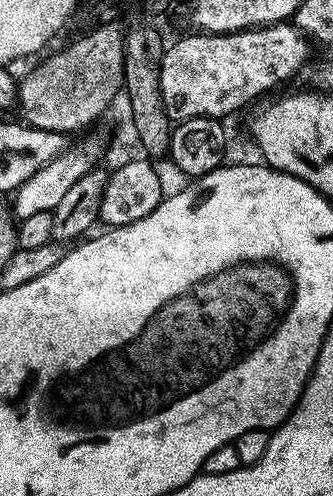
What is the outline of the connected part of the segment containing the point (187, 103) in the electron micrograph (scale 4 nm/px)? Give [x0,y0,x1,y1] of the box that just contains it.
[160,21,309,124]

